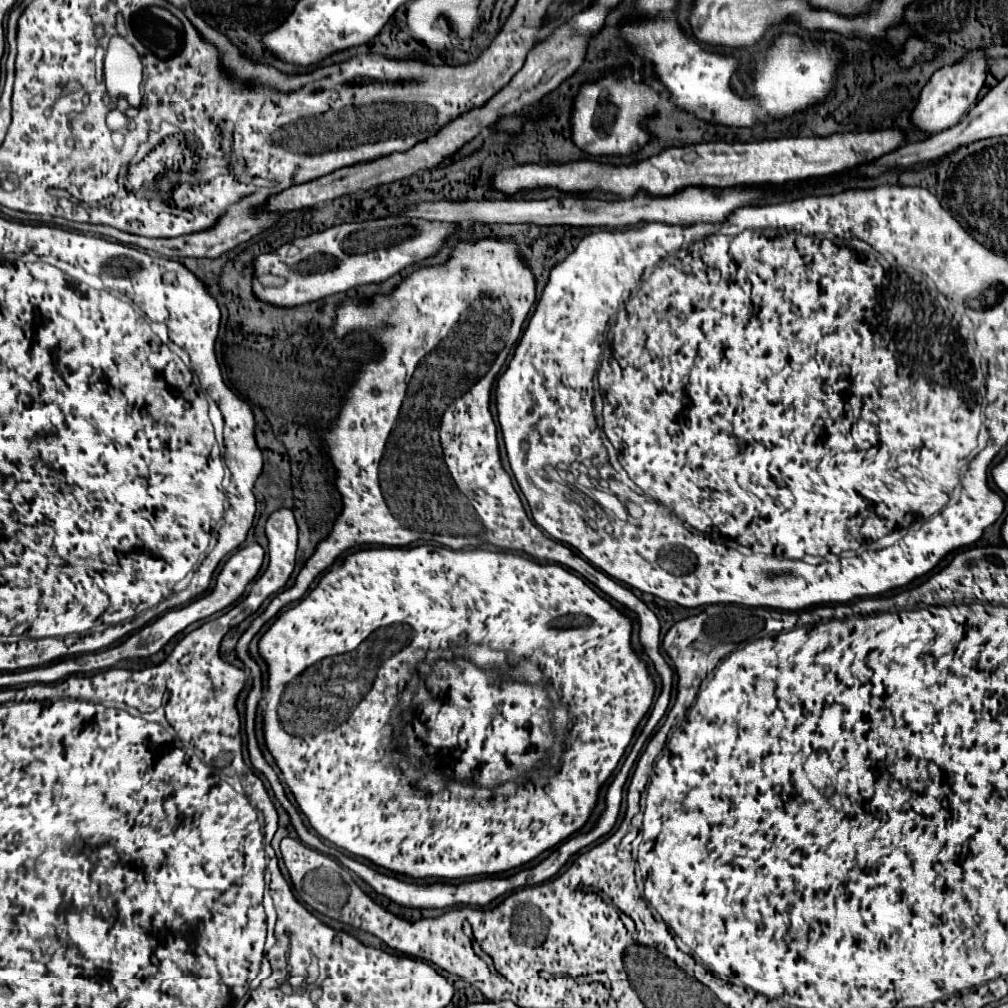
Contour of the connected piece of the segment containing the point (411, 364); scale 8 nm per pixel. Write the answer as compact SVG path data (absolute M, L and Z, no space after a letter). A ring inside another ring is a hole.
M483 239L477 245L475 243L457 243L457 247L451 253L449 263L439 265L439 267L423 267L423 269L415 271L391 295L375 295L375 299L373 299L373 303L369 307L357 307L351 301L347 301L341 307L337 307L337 323L335 323L331 333L323 333L323 345L327 345L333 339L341 339L345 333L349 333L353 329L361 329L361 331L369 331L383 345L383 349L385 349L385 355L383 355L381 361L367 363L367 365L361 367L361 373L359 373L355 385L347 393L345 405L341 409L341 415L339 415L335 427L331 431L323 433L323 437L327 439L329 457L331 457L331 461L333 461L333 465L337 469L337 489L339 489L345 505L343 505L341 515L335 521L333 533L329 535L329 539L325 539L325 541L321 541L317 545L315 553L309 557L309 561L305 563L305 567L297 575L295 585L291 589L285 589L283 593L279 593L269 603L269 607L253 621L253 625L243 633L243 637L237 643L237 655L241 657L241 661L251 671L251 679L253 679L253 689L249 691L249 697L247 697L247 715L245 715L251 763L271 783L271 789L273 789L275 797L285 807L285 811L291 817L293 827L299 833L299 839L305 845L335 857L347 869L357 873L367 885L371 885L379 895L385 895L391 901L395 901L399 905L405 905L405 907L413 907L413 909L445 909L445 907L453 907L453 905L483 907L483 905L491 903L493 899L497 899L503 893L515 891L515 889L525 887L525 885L537 885L537 883L543 883L543 881L551 879L553 875L559 873L559 869L567 863L567 859L573 853L581 851L589 843L593 843L599 837L607 835L611 831L611 827L615 825L615 821L617 821L619 807L621 807L621 793L623 793L623 785L625 785L625 781L629 777L629 772L636 763L644 745L653 734L655 725L665 715L669 699L671 699L673 671L671 671L671 667L667 665L667 661L659 653L661 637L659 637L659 621L657 621L655 613L649 611L649 607L641 599L637 599L629 589L621 587L611 577L607 577L605 573L601 573L599 569L589 565L585 559L581 559L567 545L563 545L563 543L551 539L549 535L545 535L527 517L527 513L523 509L523 503L521 503L521 497L517 495L509 475L501 467L499 449L497 449L497 437L495 437L495 423L493 423L493 417L489 413L489 395L491 395L493 381L495 381L497 373L501 371L501 367L503 367L503 363L507 359L507 351L511 349L511 345L517 341L517 337L521 333L521 325L523 325L523 321L525 321L533 301L535 301L535 279L533 279L533 273L529 271L529 267L521 261L513 241ZM407 385L409 385L409 411L403 411L403 401L407 397ZM415 541L437 543L437 545L443 545L443 547L449 547L449 549L455 549L455 551L465 549L465 547L479 549L483 545L493 545L499 551L525 553L525 555L529 555L533 559L541 559L541 561L547 561L547 563L559 563L559 565L579 573L581 577L585 577L589 583L599 587L605 595L609 595L613 601L617 601L619 605L623 605L627 611L631 611L635 615L635 619L639 621L639 641L643 645L643 651L653 661L655 671L661 677L661 695L657 697L657 701L655 701L655 705L653 705L653 709L649 713L649 719L647 719L643 731L641 731L641 734L632 746L629 756L621 767L621 771L609 783L607 795L605 795L605 811L601 813L601 817L595 823L595 827L589 829L587 833L577 833L577 835L569 837L557 849L553 849L551 855L545 857L541 863L537 863L535 867L525 867L525 869L521 869L521 871L517 871L517 873L513 873L509 877L489 875L489 877L479 877L479 879L463 881L463 883L443 883L443 881L435 881L435 883L407 883L407 881L401 881L401 879L397 879L393 875L377 871L375 867L371 867L369 863L365 863L361 859L355 859L355 857L347 855L339 847L335 847L335 845L323 841L321 837L313 835L301 823L301 815L299 815L297 807L285 797L285 789L283 789L277 773L273 771L273 767L263 757L263 751L261 751L259 743L257 743L257 737L255 737L255 713L257 713L257 707L259 707L259 703L263 699L263 671L261 671L259 663L249 655L249 643L259 633L259 629L269 619L273 619L283 607L287 607L289 603L299 601L307 593L307 589L311 587L315 577L319 577L322 573L319 580L321 581L323 575L329 573L323 572L325 569L327 569L326 571L331 571L331 569L339 567L339 565L334 565L335 559L349 551L351 547L376 545L378 547L368 549L383 549L384 546L381 545L385 545L387 549L405 549L407 545L411 545Z

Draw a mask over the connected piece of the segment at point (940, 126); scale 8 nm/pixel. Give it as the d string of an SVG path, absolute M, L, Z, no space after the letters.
M981 51L971 53L969 59L963 63L949 65L949 67L935 71L933 77L929 79L927 87L923 87L919 93L919 101L917 101L911 117L909 117L911 125L917 131L923 131L929 135L957 125L965 117L965 113L969 111L973 101L977 99L977 95L985 83L985 71L987 71L987 63L985 63L985 57Z

